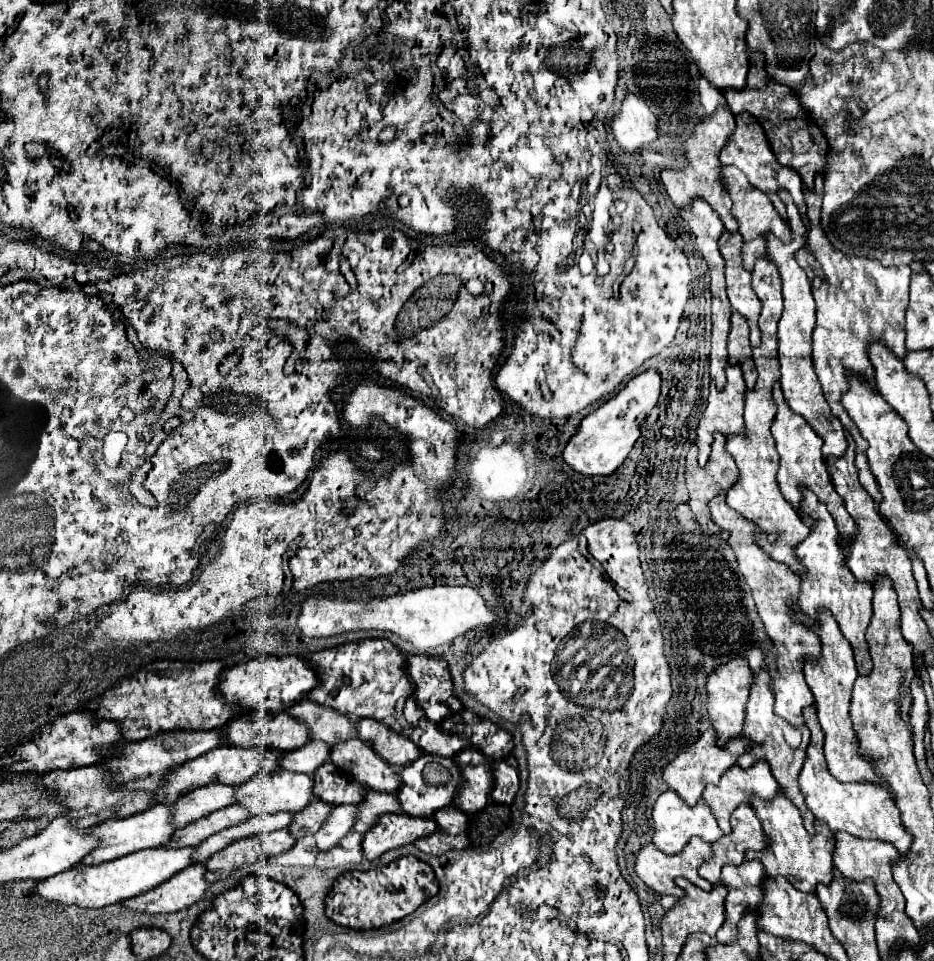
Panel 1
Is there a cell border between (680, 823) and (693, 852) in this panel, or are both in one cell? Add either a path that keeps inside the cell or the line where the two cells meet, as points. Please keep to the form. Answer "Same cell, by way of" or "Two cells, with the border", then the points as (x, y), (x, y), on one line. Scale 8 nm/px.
Two cells, with the border (649, 841), (666, 855), (680, 853), (692, 837), (699, 837), (701, 840), (711, 844)

